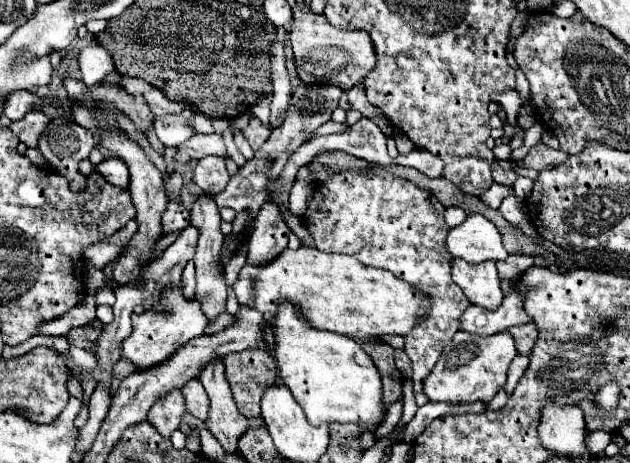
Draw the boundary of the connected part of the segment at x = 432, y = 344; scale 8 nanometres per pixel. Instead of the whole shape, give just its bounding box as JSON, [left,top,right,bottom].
[304,170,470,392]

